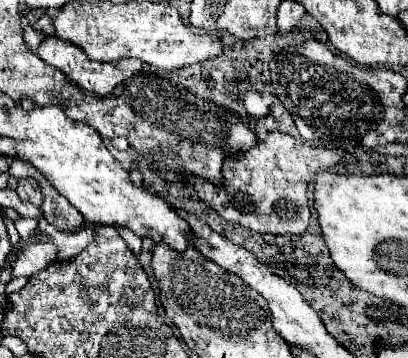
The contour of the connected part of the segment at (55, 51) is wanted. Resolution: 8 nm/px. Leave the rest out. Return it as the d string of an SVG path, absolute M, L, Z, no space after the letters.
M46 35L44 41L40 43L38 51L36 51L48 65L60 69L70 81L74 81L78 87L94 93L94 95L108 95L118 83L122 83L124 79L132 77L140 67L142 67L142 61L140 59L118 59L118 61L112 61L112 63L100 63L100 61L90 61L84 53L84 49L78 49L78 45L70 43L70 41L64 41L56 35Z

